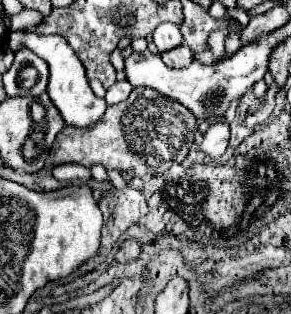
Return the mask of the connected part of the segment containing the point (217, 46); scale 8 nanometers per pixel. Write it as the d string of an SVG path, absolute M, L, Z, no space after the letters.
M230 18L226 26L220 26L220 28L216 28L216 30L210 32L210 36L208 36L208 40L206 40L206 46L208 46L210 54L214 56L214 60L220 60L220 58L222 58L224 42L226 42L226 38L228 38L228 34L230 34L230 26L232 26L232 24L234 24L234 20Z

